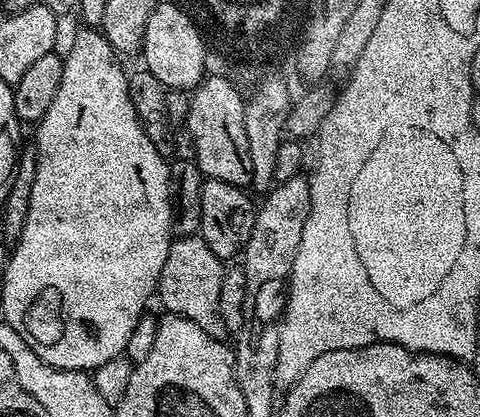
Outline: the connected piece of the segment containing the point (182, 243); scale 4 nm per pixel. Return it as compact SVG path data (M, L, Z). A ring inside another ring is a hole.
M200 234L182 235L174 238L167 249L167 261L163 261L163 273L157 282L156 298L158 300L161 298L162 305L166 307L164 310L168 314L187 317L187 321L195 321L195 325L199 325L199 329L203 329L203 333L224 340L227 332L223 317L219 313L219 289L223 289L225 273L223 260L215 257L215 253L211 253L211 249L207 249L207 241L203 241Z

